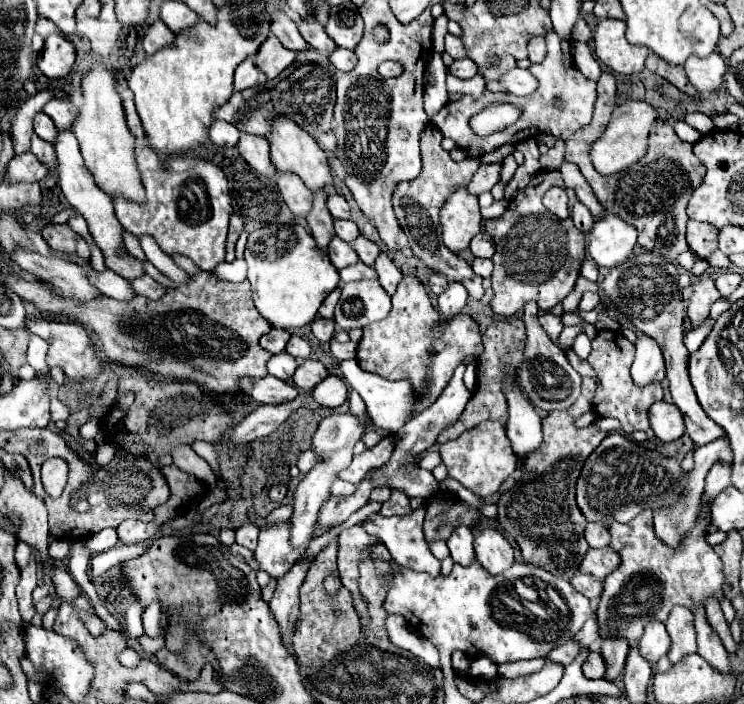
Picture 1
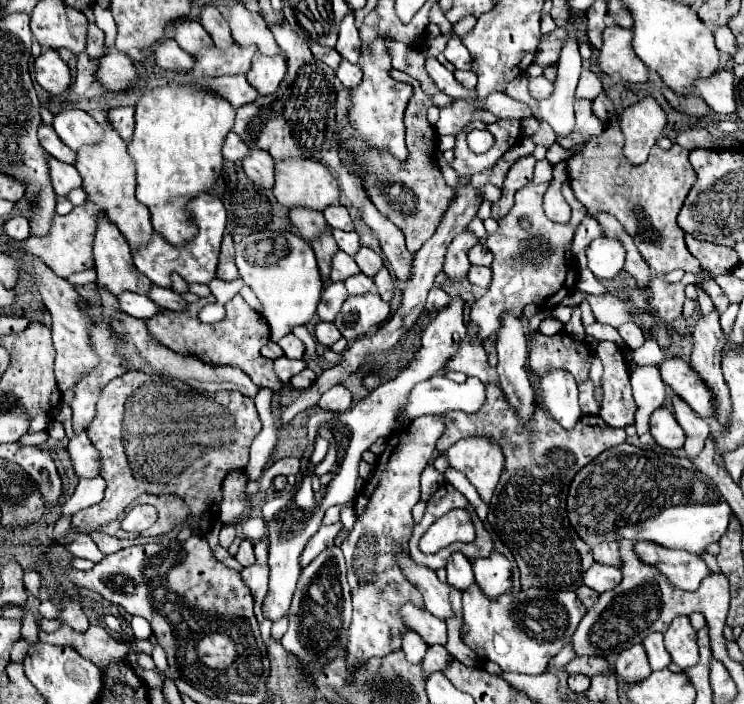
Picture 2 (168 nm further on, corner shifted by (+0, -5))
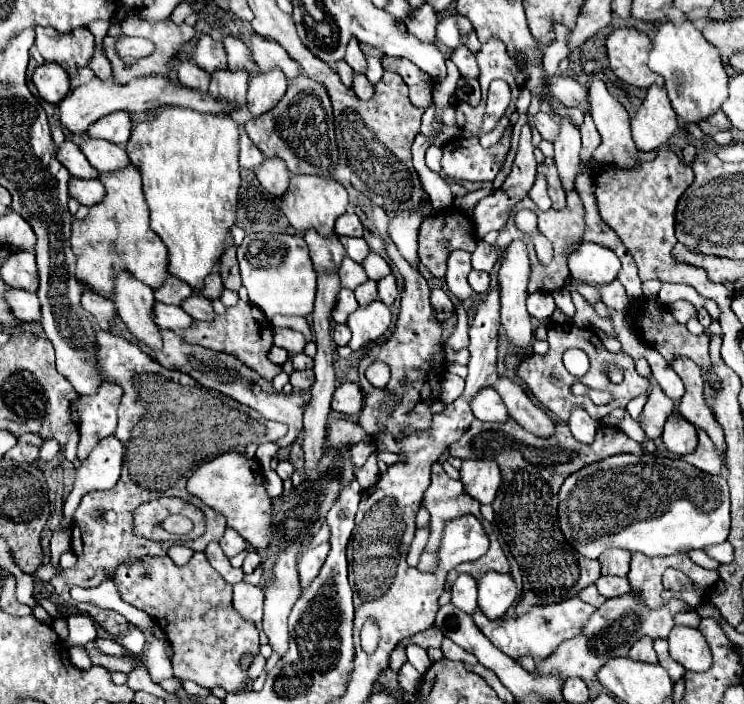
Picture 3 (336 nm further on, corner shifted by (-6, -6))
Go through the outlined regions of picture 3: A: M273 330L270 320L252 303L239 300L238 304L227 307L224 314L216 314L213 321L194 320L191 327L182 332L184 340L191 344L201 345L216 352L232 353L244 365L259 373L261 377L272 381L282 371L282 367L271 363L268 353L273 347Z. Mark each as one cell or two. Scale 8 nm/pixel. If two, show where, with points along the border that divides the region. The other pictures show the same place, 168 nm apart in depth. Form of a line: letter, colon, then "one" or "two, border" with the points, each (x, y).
A: one

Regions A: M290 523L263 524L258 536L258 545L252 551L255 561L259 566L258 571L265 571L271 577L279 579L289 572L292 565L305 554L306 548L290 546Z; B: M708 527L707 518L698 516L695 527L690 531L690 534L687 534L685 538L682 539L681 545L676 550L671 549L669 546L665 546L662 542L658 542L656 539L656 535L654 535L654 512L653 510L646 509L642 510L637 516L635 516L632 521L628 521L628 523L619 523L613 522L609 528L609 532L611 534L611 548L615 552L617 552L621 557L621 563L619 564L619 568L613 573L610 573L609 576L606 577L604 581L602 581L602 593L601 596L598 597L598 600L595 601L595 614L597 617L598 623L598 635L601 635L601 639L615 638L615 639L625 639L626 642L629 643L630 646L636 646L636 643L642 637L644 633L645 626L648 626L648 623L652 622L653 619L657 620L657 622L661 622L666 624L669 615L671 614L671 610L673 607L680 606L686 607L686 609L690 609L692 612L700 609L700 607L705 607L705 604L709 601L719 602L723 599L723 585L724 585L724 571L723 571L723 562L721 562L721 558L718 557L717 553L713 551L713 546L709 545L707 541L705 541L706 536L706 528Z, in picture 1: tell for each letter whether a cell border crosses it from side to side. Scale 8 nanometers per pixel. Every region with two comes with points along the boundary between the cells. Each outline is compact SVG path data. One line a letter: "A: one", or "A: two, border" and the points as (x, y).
A: one
B: one

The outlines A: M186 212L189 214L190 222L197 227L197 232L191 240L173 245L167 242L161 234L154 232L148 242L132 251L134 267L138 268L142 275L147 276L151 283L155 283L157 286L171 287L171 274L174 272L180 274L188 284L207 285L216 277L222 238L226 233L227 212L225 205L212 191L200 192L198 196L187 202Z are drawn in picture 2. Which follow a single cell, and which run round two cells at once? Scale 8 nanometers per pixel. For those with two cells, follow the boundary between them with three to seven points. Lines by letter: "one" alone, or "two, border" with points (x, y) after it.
A: one

